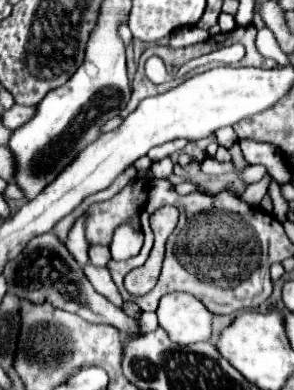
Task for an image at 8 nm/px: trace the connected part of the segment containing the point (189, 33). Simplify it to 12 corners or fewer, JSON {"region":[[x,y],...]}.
{"region":[[182,27],[170,35],[168,47],[182,49],[206,41],[200,27]]}

